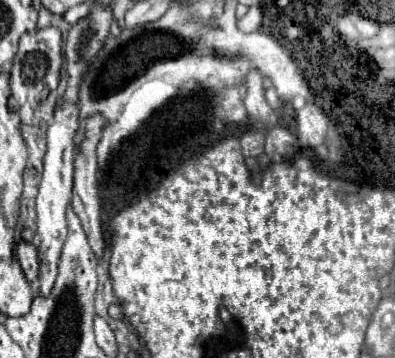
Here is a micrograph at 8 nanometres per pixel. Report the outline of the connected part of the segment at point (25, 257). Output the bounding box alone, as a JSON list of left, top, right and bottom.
[16,241,38,283]

